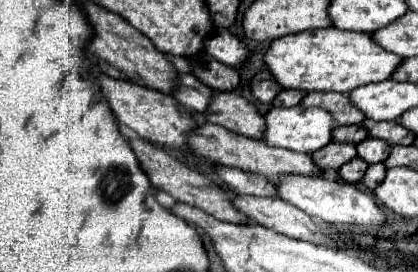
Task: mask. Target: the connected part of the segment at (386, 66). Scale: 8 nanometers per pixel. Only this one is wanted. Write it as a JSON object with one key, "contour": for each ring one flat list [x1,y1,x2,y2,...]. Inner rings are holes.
{"contour":[[336,27,312,29,272,41,266,57,268,71,284,89,300,91,352,91,368,83,392,79,402,57,380,47,372,35,342,31]]}

